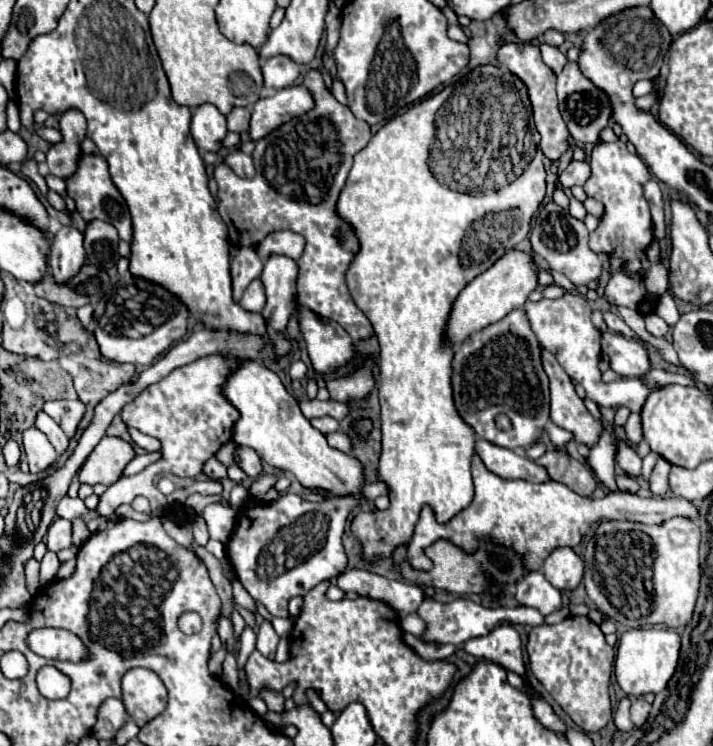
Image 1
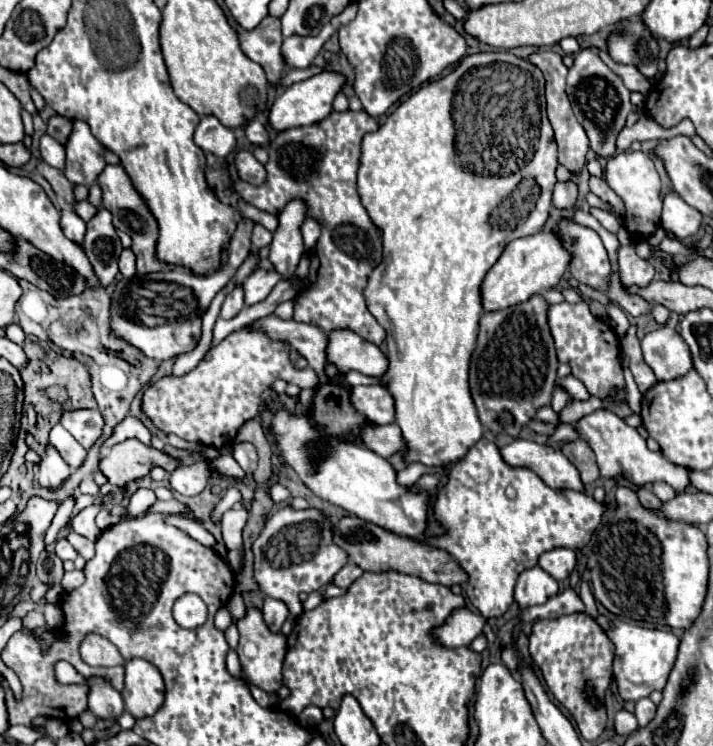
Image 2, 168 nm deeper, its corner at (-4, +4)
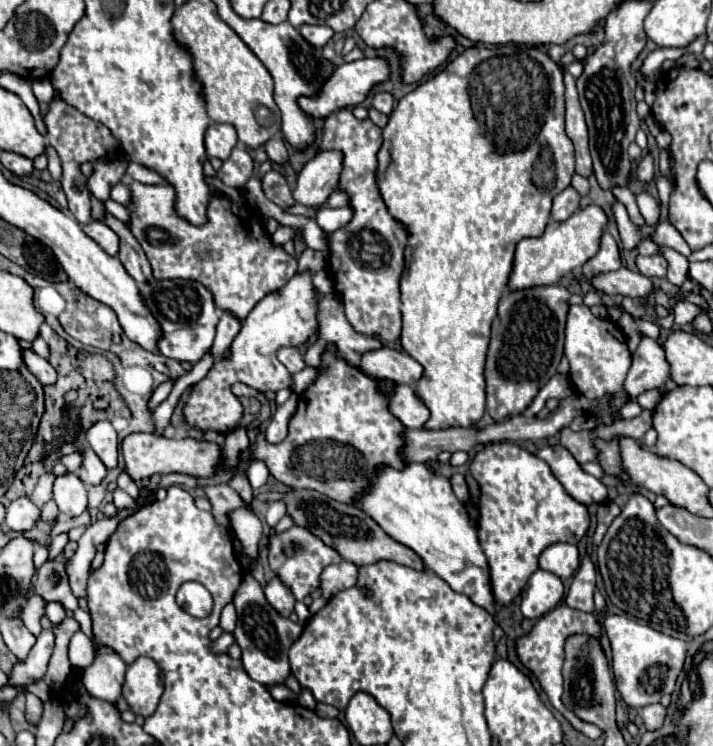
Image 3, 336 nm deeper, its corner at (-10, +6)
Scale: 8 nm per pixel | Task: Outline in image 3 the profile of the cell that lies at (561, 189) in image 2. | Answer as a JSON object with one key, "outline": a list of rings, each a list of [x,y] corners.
{"outline":[[[573,187],[563,189],[559,195],[555,195],[553,199],[553,209],[551,209],[551,219],[553,221],[565,221],[567,217],[571,217],[577,209],[579,209],[579,193]]]}

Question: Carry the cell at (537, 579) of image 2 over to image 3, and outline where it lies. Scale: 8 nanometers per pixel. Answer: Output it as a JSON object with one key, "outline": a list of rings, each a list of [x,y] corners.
{"outline":[[[537,569],[521,595],[523,601],[520,603],[520,610],[523,615],[527,619],[537,619],[555,609],[555,605],[563,599],[563,583],[557,575]]]}

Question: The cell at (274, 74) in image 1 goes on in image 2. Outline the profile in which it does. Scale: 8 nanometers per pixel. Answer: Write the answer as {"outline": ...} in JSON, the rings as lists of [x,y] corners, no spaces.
{"outline":[[[357,1],[349,3],[349,7],[345,7],[337,17],[333,17],[317,37],[287,37],[283,39],[283,59],[287,67],[295,67],[295,69],[307,69],[313,61],[313,57],[321,51],[323,43],[345,23],[349,23],[353,17],[357,15]]]}

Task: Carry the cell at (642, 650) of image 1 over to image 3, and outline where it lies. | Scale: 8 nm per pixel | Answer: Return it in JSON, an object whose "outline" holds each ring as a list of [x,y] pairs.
{"outline":[[[609,615],[605,619],[605,633],[613,649],[611,669],[615,675],[615,687],[629,707],[641,709],[651,703],[659,703],[663,695],[673,693],[675,679],[679,675],[679,669],[683,669],[683,661],[687,655],[685,641],[673,639],[647,625],[619,615]]]}

